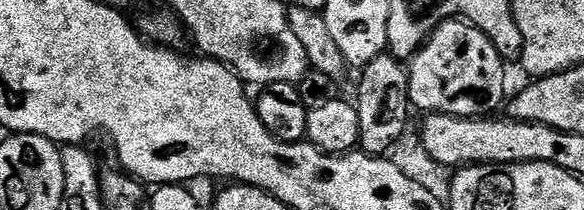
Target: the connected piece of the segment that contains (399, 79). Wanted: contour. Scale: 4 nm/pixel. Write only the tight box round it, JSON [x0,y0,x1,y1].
[358,52,412,157]

